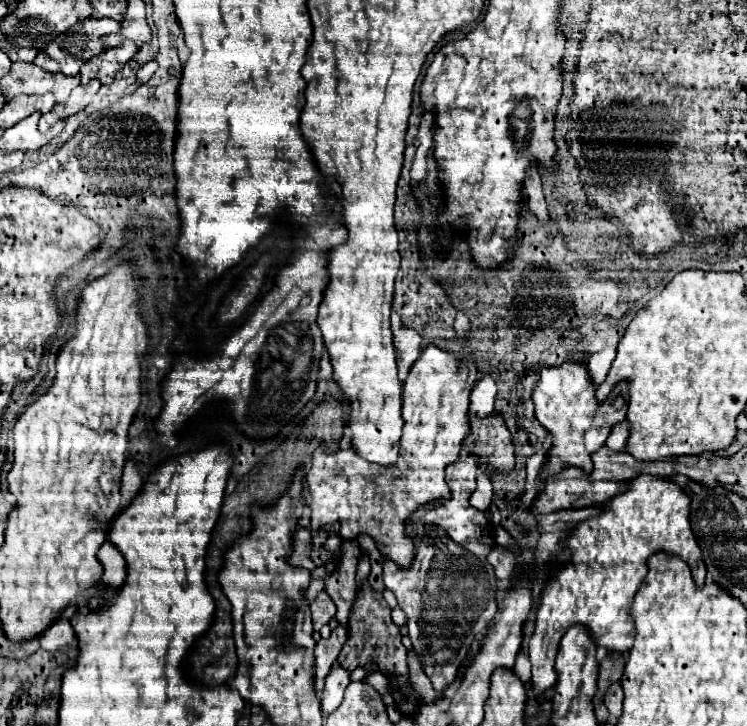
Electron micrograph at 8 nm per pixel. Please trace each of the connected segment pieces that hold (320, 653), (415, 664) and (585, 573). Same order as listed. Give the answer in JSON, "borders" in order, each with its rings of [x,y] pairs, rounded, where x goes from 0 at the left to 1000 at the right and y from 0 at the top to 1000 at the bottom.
{"borders":[[[[452,861],[452,866],[447,866],[439,880],[428,880],[423,886],[423,919],[420,919],[420,927],[423,927],[420,930],[420,949],[423,952],[434,949],[434,935],[442,927],[442,921],[447,919],[463,877],[466,877],[466,866]]],[[[552,894],[546,897],[546,916],[549,916],[549,941],[554,946],[554,952],[565,960],[565,968],[576,968],[581,966],[581,960],[586,960],[576,944],[576,935],[568,930],[565,913],[560,910],[560,899],[554,899]]],[[[857,654],[843,663],[838,679],[819,685],[803,709],[776,720],[755,745],[755,753],[768,762],[768,773],[747,784],[731,803],[718,847],[718,866],[707,883],[712,949],[718,960],[726,960],[728,952],[744,944],[747,927],[742,921],[742,905],[760,864],[771,858],[782,861],[795,888],[809,891],[817,902],[841,899],[846,894],[849,866],[843,836],[867,789],[865,773],[873,762],[892,759],[908,764],[924,781],[929,800],[937,809],[945,803],[945,778],[924,731],[921,707],[924,685],[905,665]]]]}

